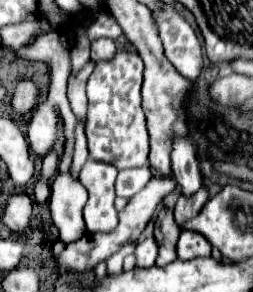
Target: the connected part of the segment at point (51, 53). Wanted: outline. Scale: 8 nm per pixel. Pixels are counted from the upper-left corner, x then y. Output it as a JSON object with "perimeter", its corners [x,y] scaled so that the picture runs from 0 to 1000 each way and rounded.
{"perimeter":[[[158,116],[142,144],[111,164],[63,171],[63,185],[95,205],[158,205],[198,226],[198,308],[190,308],[190,349],[213,356],[245,397],[253,452],[261,452],[261,493],[253,527],[237,534],[229,596],[253,596],[277,575],[285,527],[292,527],[292,438],[300,438],[300,397],[285,390],[261,336],[261,267],[277,247],[277,178],[245,164],[229,144],[229,116]]]}

